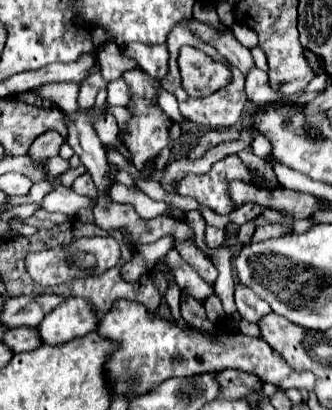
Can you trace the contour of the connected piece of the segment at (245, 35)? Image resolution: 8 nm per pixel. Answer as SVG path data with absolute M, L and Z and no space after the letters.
M234 23L234 25L232 25L232 33L234 33L236 39L238 39L244 47L248 47L248 49L252 49L252 47L258 45L258 37L256 37L256 33L254 33L252 29L244 27L244 25Z

